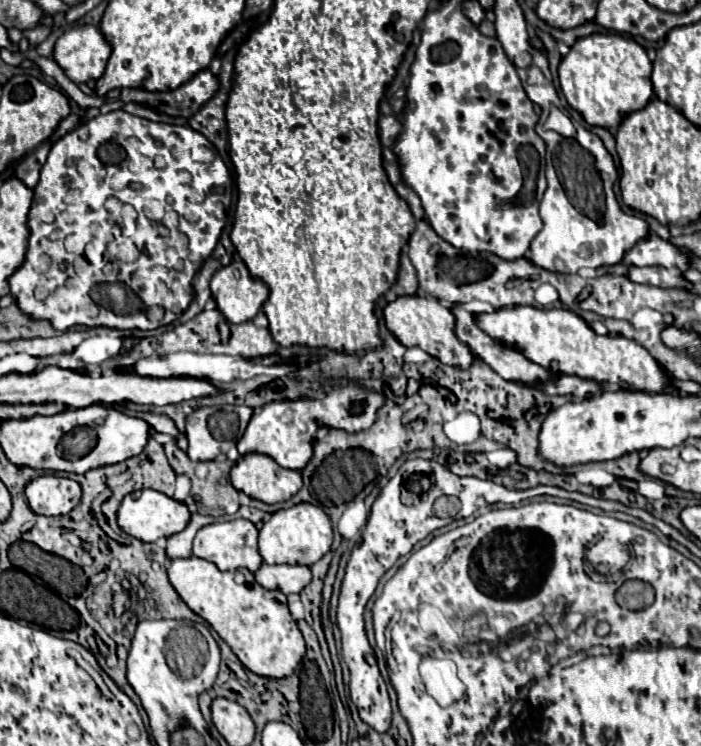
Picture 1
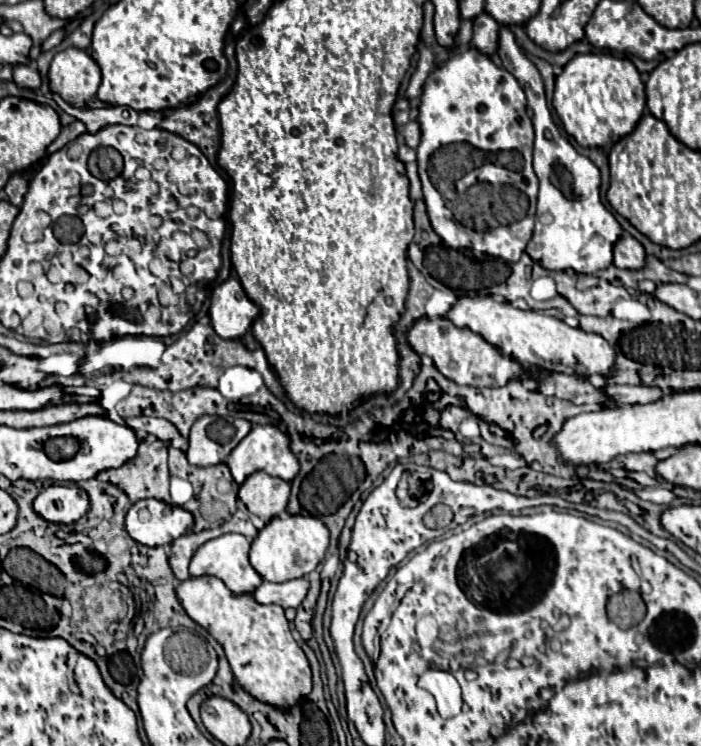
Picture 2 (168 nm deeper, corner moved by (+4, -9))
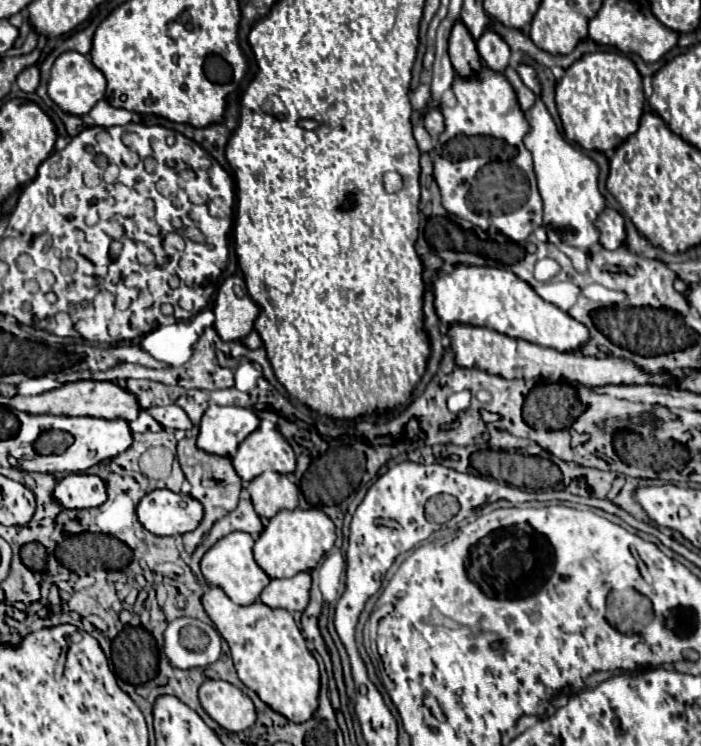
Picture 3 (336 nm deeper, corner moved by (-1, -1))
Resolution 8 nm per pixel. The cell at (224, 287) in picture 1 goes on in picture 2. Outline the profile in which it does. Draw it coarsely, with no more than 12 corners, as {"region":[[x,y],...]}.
{"region":[[231,277],[211,293],[221,339],[241,339],[259,307]]}

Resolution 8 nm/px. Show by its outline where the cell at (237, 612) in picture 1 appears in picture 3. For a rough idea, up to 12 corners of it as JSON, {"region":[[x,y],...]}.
{"region":[[202,605],[240,681],[294,723],[318,707],[320,673],[292,613]]}

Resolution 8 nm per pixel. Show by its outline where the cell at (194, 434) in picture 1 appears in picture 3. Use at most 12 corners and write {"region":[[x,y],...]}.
{"region":[[210,405],[198,449],[232,457],[258,427],[254,411]]}

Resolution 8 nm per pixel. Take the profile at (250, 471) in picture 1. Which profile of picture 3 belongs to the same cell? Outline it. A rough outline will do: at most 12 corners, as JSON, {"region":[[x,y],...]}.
{"region":[[276,471],[246,483],[260,517],[298,507],[298,487]]}

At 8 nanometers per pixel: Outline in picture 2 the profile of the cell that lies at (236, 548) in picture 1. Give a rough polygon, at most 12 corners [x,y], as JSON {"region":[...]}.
{"region":[[239,533],[211,539],[191,559],[191,577],[213,575],[233,595],[251,593],[261,575]]}

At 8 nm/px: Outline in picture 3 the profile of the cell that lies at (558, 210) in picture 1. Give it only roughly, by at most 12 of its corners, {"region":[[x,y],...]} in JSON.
{"region":[[536,93],[524,139],[544,201],[544,231],[590,253],[606,201],[598,165],[570,145]]}

